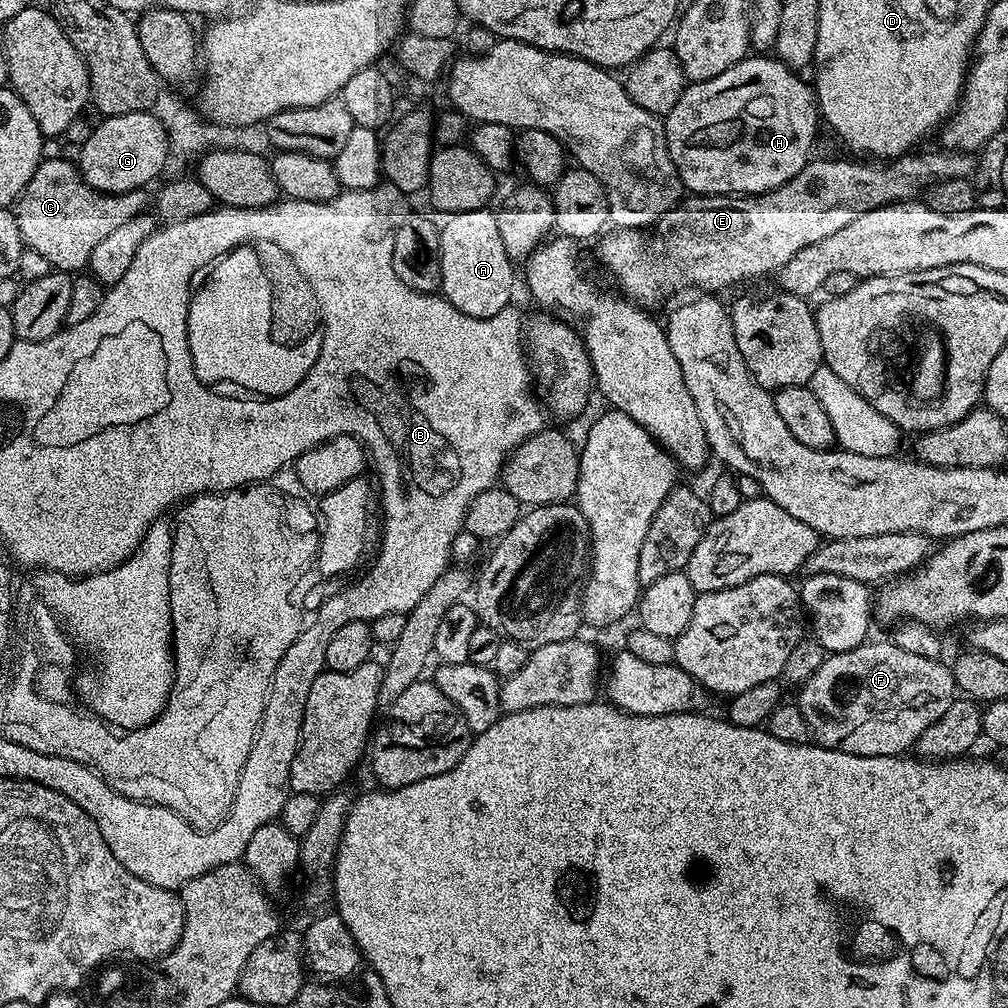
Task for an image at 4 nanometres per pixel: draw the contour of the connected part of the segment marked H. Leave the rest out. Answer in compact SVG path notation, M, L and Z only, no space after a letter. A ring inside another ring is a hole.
M749 54L718 78L698 80L685 87L682 98L663 117L662 123L670 158L680 175L681 185L698 196L761 196L774 190L807 165L816 140L818 105L811 83L778 58L768 54Z

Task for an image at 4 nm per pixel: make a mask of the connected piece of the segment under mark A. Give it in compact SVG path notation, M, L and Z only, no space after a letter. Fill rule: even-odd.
M487 207L465 212L453 212L440 228L440 265L442 266L442 282L440 292L443 299L452 303L462 314L470 314L470 318L494 318L498 310L509 307L512 301L512 287L518 284L518 276L512 273L514 262L506 254L506 246L502 246L502 234L498 234L496 212Z

